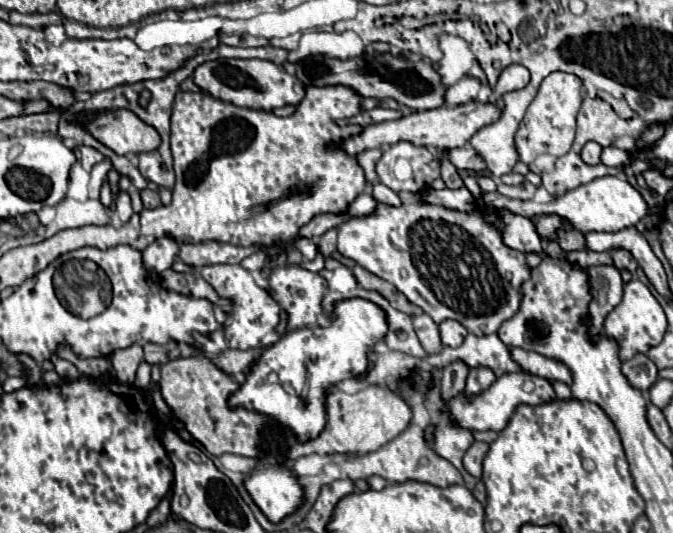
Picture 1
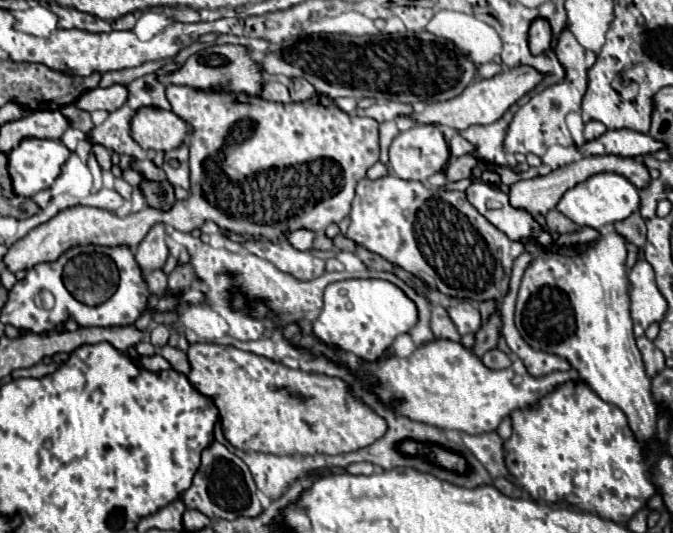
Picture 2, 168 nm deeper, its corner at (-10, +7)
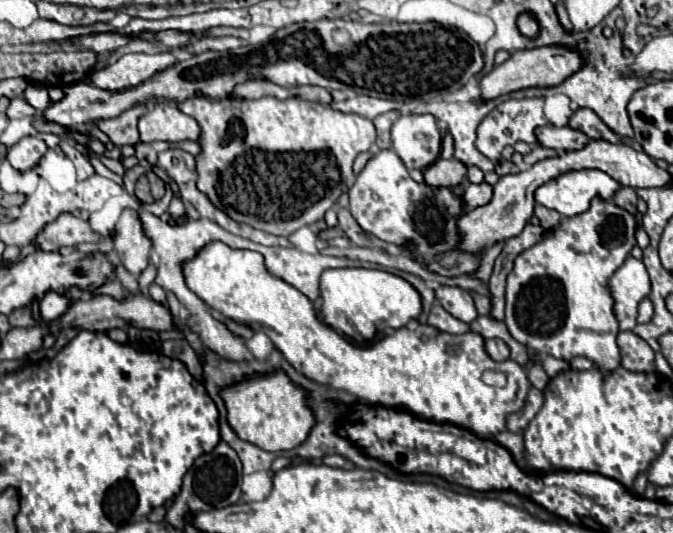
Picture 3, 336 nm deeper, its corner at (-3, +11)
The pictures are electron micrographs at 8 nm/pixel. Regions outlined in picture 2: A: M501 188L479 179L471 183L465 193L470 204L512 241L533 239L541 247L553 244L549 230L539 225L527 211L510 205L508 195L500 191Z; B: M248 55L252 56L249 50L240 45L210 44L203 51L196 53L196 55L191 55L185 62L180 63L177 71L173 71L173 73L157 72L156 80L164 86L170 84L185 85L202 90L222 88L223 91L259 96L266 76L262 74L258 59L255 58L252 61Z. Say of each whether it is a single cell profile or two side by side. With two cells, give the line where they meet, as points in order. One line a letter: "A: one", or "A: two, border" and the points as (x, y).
A: one
B: one

